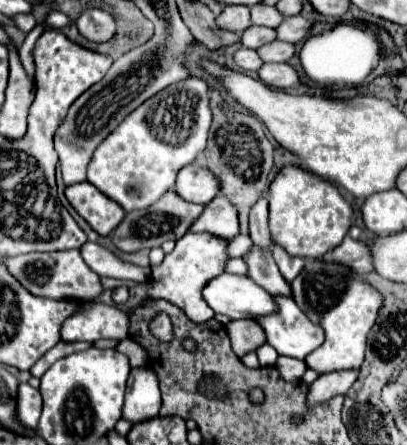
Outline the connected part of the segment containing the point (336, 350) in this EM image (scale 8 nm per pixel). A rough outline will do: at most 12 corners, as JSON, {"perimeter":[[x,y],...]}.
{"perimeter":[[306,259],[294,301],[326,331],[320,375],[356,369],[384,297],[352,269]]}

